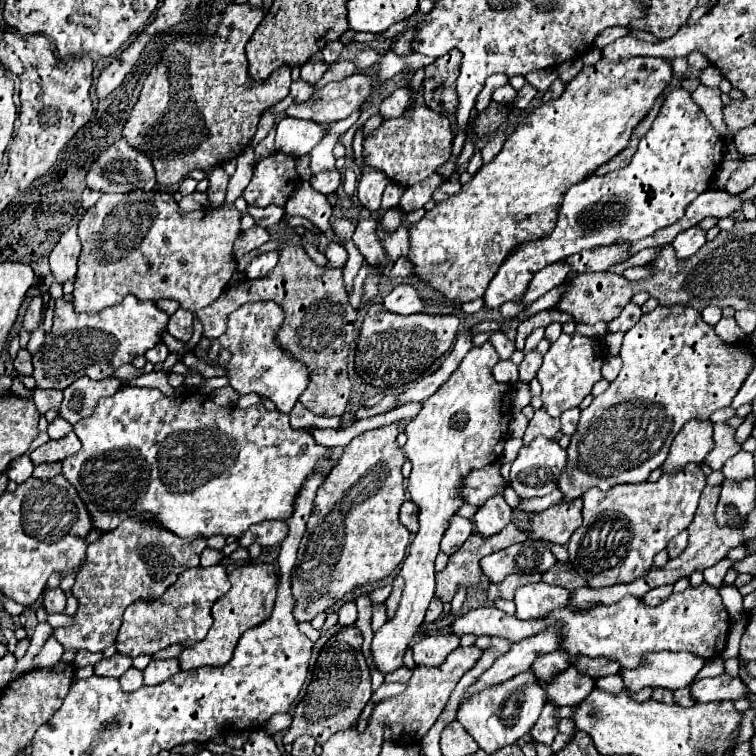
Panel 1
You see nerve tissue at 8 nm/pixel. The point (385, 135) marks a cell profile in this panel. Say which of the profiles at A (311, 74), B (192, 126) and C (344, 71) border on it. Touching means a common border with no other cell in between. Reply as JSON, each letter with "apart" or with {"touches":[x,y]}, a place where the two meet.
{"A":"apart","B":"apart","C":"apart"}

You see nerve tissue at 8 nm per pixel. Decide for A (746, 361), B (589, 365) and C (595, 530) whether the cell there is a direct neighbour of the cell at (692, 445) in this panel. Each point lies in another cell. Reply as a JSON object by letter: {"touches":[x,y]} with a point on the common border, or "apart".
{"A":{"touches":[678,432]},"B":"apart","C":{"touches":[682,469]}}

